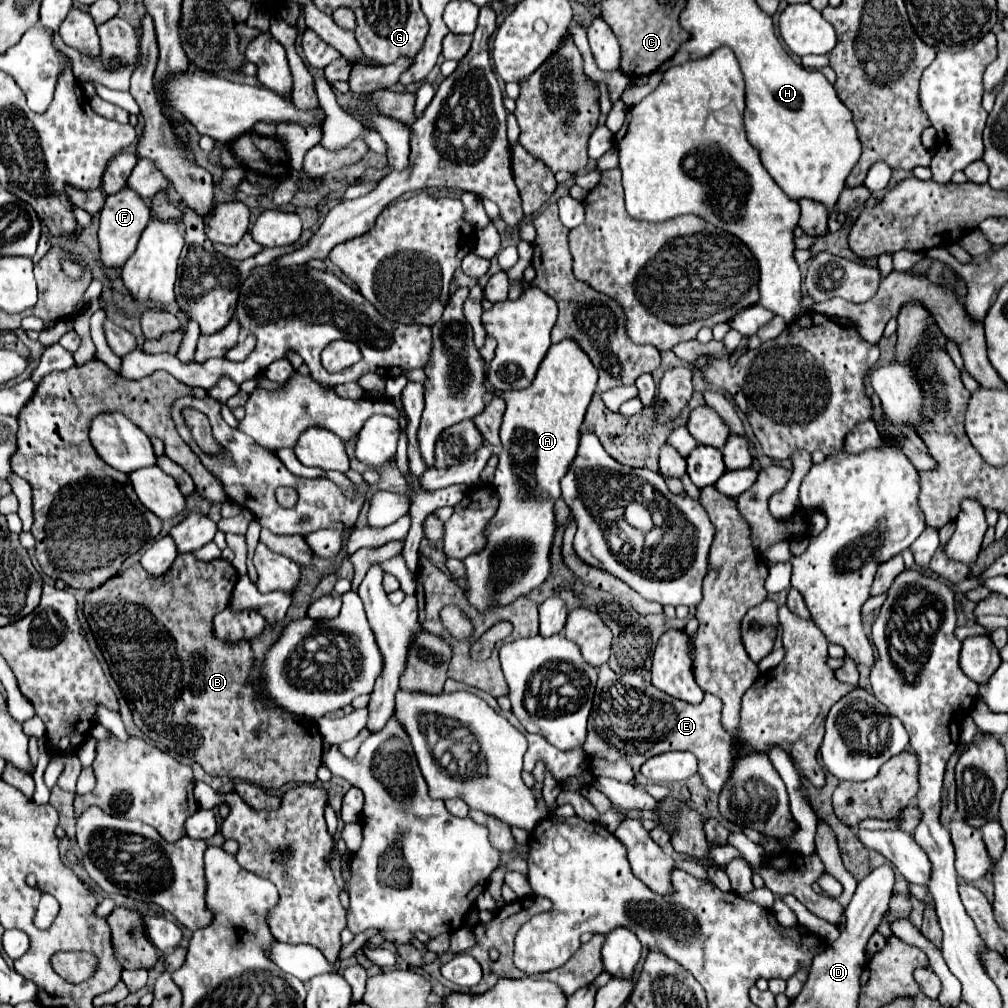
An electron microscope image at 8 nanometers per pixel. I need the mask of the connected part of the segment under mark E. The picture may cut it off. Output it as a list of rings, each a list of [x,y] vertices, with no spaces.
[[[607,664],[599,668],[597,690],[593,696],[593,708],[591,708],[589,726],[587,726],[587,742],[583,746],[589,756],[603,758],[609,762],[617,762],[619,758],[633,758],[633,772],[639,774],[639,766],[643,766],[643,762],[647,762],[657,754],[663,754],[669,750],[689,750],[697,756],[698,773],[702,776],[705,786],[719,794],[731,768],[731,742],[733,738],[721,726],[721,710],[719,710],[717,696],[705,692],[703,702],[697,706],[691,706],[683,700],[667,696],[665,692],[657,690],[653,684],[647,684],[637,672],[617,674]]]

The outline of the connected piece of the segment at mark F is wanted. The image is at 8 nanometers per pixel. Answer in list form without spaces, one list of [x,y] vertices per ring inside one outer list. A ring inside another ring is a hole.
[[[125,188],[113,196],[107,196],[99,220],[101,220],[101,226],[99,226],[101,264],[107,268],[121,268],[129,260],[129,256],[135,252],[141,232],[145,230],[147,222],[151,220],[151,210],[145,206],[141,196],[137,196],[137,192]]]

